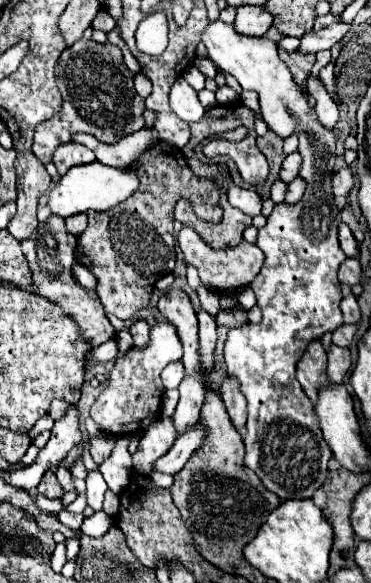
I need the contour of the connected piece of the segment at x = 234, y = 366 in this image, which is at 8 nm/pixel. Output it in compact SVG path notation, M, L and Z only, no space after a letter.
M222 19L208 23L208 27L202 33L202 43L206 45L208 59L212 59L220 71L236 77L242 89L258 91L262 117L276 135L288 137L294 131L298 131L300 135L298 151L302 153L304 159L300 177L308 181L308 189L304 197L294 205L275 204L274 211L268 217L268 223L258 231L256 245L264 251L266 261L262 265L262 271L250 283L250 287L254 289L258 307L262 307L262 321L258 324L246 323L228 331L224 357L226 357L228 375L236 377L236 381L240 383L240 391L248 401L248 423L246 423L246 437L244 437L246 465L260 477L264 487L276 493L282 501L310 499L314 491L320 489L328 477L328 459L332 457L332 451L320 433L318 421L314 417L312 401L302 391L294 373L296 373L296 363L302 357L306 345L312 339L322 337L326 331L334 331L336 327L342 325L342 311L338 307L342 299L342 291L336 273L340 263L346 259L346 255L338 245L340 209L334 205L334 195L330 187L334 175L334 161L336 161L334 155L336 139L332 131L324 129L318 123L314 109L308 107L306 97L300 93L300 87L292 81L288 67L280 61L276 43L272 43L266 37L240 35L232 25L226 25Z

